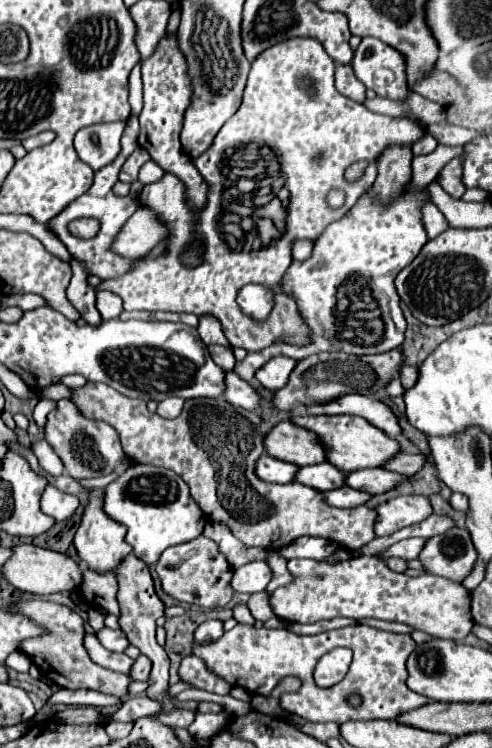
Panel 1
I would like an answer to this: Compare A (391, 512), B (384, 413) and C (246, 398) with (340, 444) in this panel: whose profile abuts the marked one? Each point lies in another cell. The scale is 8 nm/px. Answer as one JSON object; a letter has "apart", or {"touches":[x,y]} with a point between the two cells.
{"A":"apart","B":{"touches":[352,415]},"C":"apart"}

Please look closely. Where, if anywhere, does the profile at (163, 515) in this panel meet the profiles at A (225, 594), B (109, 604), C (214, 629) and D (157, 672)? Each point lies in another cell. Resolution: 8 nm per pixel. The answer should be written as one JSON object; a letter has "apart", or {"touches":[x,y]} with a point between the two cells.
{"A":{"touches":[176,544]},"B":"apart","C":"apart","D":{"touches":[140,559]}}

